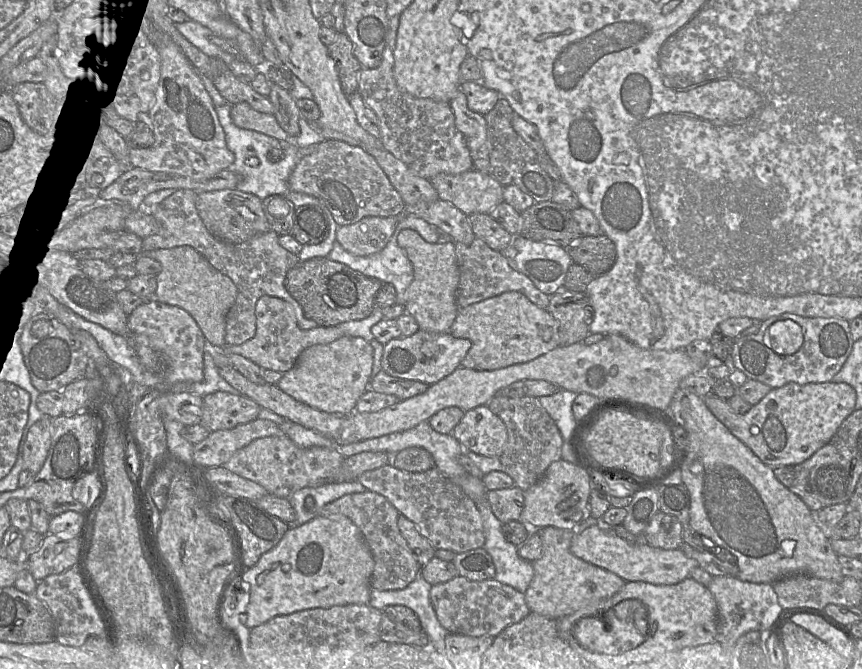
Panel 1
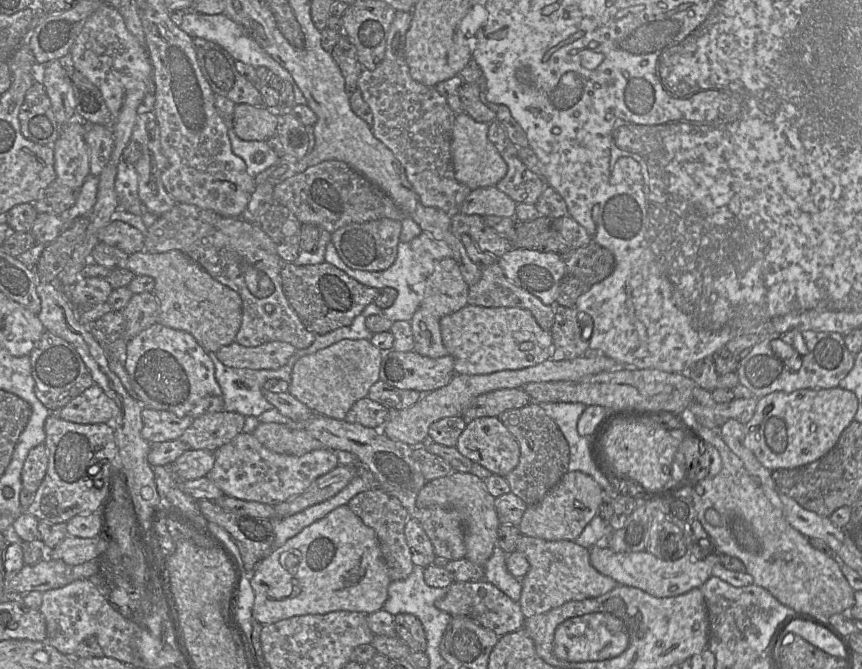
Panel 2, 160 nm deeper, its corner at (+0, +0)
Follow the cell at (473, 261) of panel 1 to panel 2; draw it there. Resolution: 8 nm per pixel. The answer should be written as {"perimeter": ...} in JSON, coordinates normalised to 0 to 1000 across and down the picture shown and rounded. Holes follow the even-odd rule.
{"perimeter":[[[579,393],[558,401],[558,417],[544,428],[543,454],[559,459],[600,459],[613,463],[624,486],[639,495],[644,457],[630,453],[615,436],[595,425],[585,410]]]}

